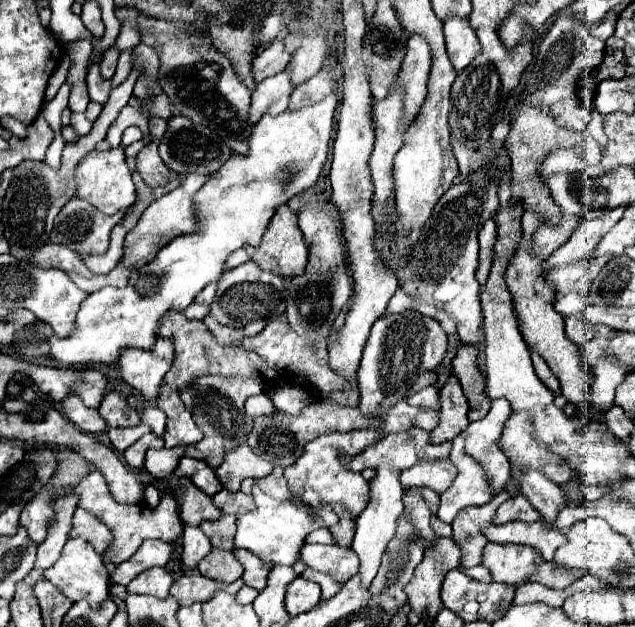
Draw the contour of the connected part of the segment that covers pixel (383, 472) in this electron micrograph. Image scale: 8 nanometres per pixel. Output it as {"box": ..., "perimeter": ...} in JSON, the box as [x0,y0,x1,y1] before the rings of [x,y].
{"box":[352,465,404,585],"perimeter":[[[388,465],[378,467],[376,477],[370,481],[370,503],[364,509],[364,513],[360,515],[360,519],[356,519],[356,535],[352,541],[352,551],[360,557],[358,573],[360,573],[364,585],[370,585],[372,579],[376,577],[382,555],[386,551],[386,545],[396,535],[396,523],[400,519],[400,513],[404,511],[402,495],[404,495],[404,489],[400,485],[400,473]]]}

